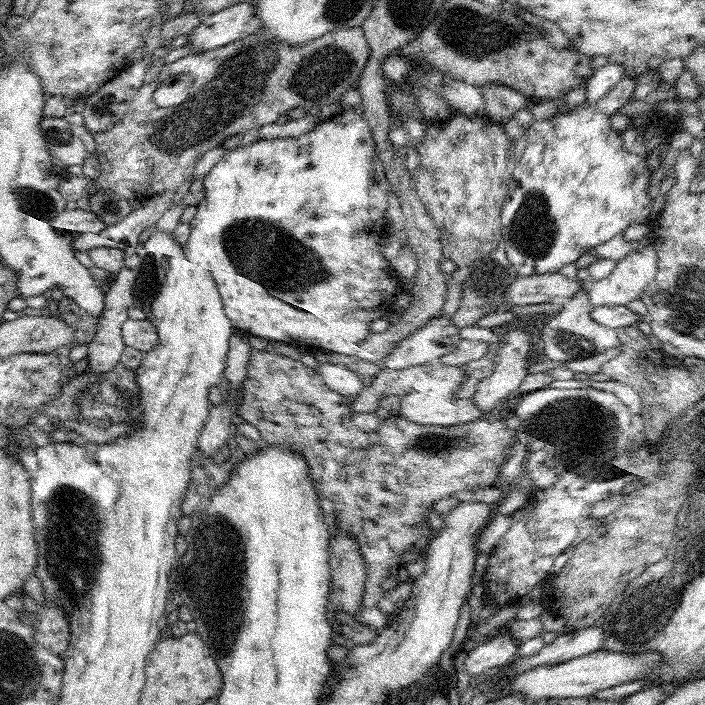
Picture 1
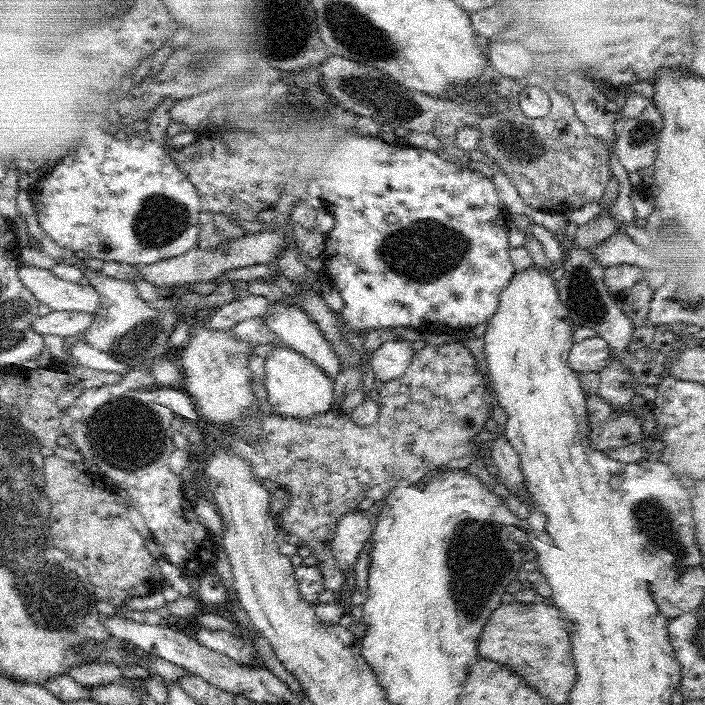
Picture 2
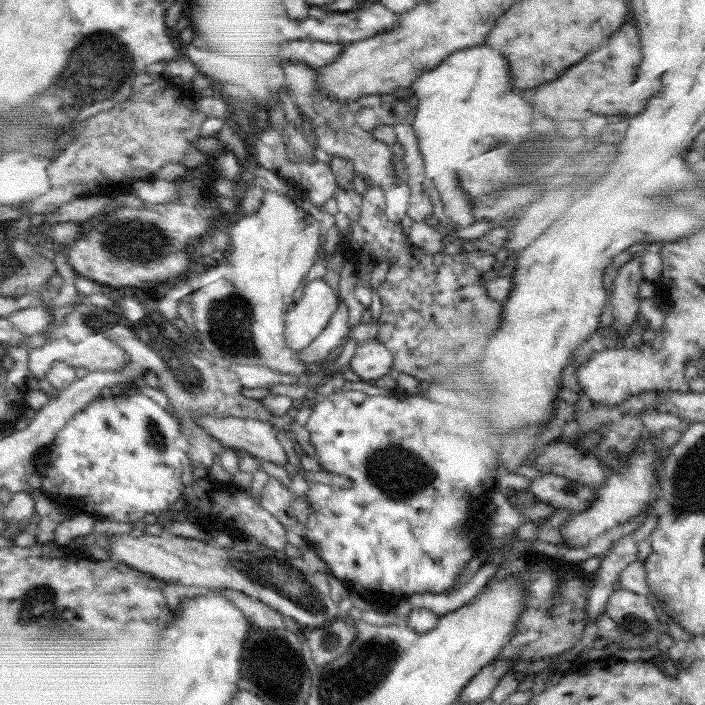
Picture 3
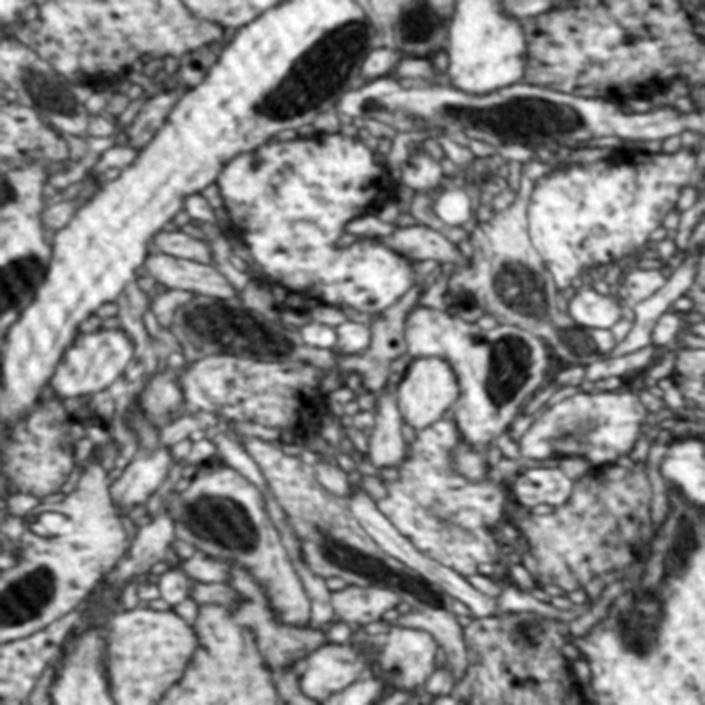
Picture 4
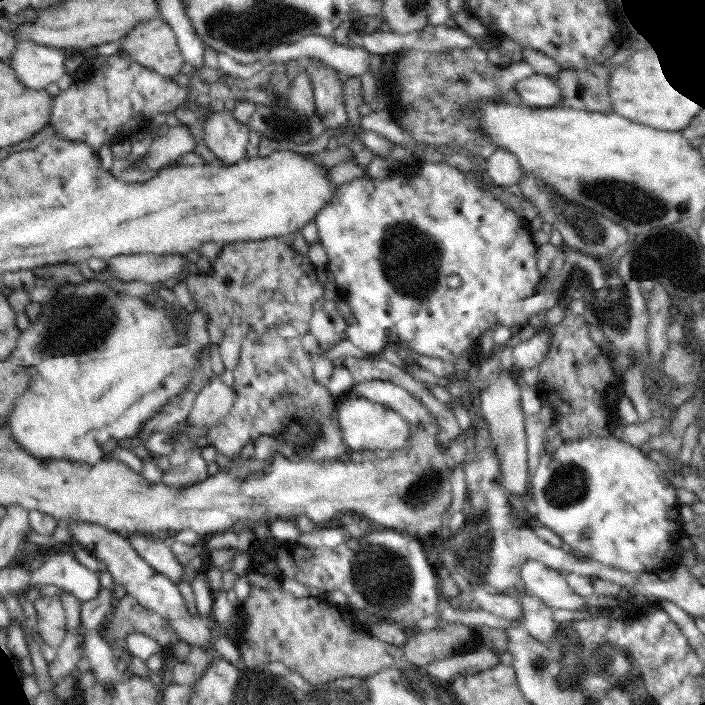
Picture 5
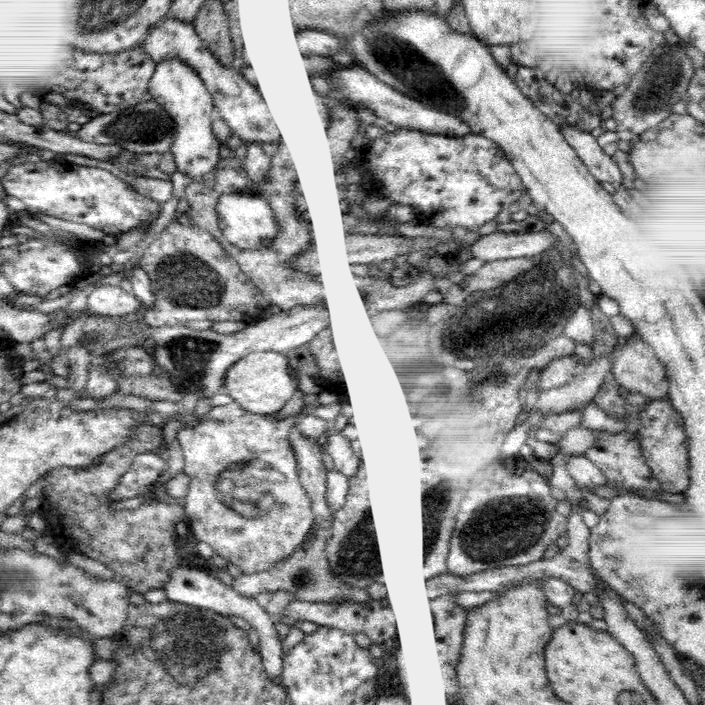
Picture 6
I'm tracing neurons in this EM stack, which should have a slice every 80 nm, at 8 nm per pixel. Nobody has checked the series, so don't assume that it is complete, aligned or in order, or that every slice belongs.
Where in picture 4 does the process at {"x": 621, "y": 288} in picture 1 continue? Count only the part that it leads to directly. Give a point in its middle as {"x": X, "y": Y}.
{"x": 589, "y": 308}

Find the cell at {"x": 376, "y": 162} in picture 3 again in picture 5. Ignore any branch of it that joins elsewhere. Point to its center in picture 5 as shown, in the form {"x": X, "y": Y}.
{"x": 186, "y": 467}

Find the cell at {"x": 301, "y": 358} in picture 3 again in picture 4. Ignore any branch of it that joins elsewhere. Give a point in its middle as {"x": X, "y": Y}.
{"x": 387, "y": 446}

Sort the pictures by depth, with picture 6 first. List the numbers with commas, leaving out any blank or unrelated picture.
6, 4, 3, 5, 2, 1

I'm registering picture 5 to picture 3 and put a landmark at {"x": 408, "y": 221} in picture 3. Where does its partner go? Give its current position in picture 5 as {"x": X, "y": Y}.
{"x": 231, "y": 370}

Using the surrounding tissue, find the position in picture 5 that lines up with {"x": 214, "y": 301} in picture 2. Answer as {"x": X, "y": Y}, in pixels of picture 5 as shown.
{"x": 477, "y": 479}

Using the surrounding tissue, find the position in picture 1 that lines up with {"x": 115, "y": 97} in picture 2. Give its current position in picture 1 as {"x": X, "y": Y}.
{"x": 572, "y": 65}

